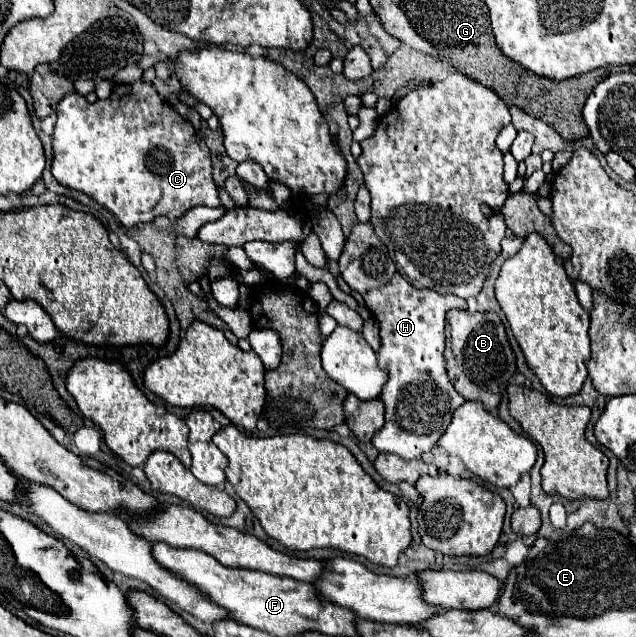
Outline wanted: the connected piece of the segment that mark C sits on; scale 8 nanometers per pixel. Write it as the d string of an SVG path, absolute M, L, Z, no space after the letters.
M147 81L117 85L109 99L98 99L97 103L89 103L79 93L61 99L57 105L53 155L53 177L61 185L95 199L99 205L117 215L119 223L127 229L135 227L137 223L151 223L157 215L165 215L169 219L181 217L185 211L197 205L217 209L223 207L219 189L213 181L207 145L195 139L193 125L183 119L167 101L163 101L155 87Z

